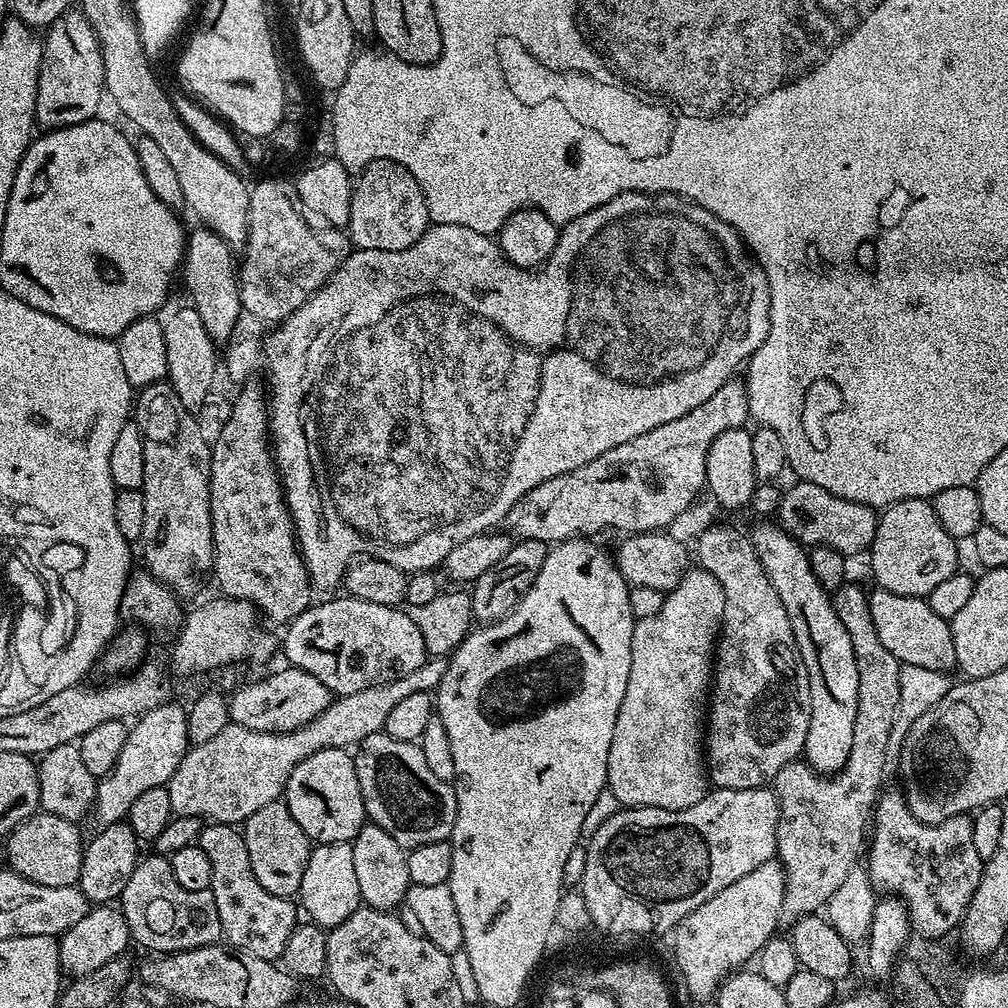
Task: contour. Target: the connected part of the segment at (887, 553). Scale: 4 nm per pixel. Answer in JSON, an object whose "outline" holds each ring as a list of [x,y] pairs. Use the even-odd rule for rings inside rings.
{"outline":[[[927,499],[899,500],[883,509],[876,521],[870,549],[872,576],[879,587],[894,594],[926,598],[934,586],[958,571],[956,548],[957,541],[942,530],[942,522],[938,522],[938,514]]]}

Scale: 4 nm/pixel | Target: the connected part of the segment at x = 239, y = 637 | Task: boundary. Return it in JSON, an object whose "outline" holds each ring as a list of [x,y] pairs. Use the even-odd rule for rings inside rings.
{"outline":[[[219,598],[200,604],[192,613],[183,617],[175,633],[176,645],[172,648],[172,668],[180,676],[192,676],[195,672],[212,672],[215,668],[228,668],[244,659],[268,660],[278,644],[268,632],[260,629],[257,609],[244,600]]]}

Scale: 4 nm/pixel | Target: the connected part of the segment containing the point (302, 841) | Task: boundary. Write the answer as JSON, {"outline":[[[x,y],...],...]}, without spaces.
{"outline":[[[275,800],[262,806],[262,810],[254,810],[254,814],[250,814],[250,818],[244,821],[242,831],[254,878],[258,878],[260,885],[270,890],[270,894],[295,897],[302,886],[302,874],[306,874],[306,862],[314,844],[308,839],[306,830],[294,822],[294,814],[290,814],[287,804]]]}

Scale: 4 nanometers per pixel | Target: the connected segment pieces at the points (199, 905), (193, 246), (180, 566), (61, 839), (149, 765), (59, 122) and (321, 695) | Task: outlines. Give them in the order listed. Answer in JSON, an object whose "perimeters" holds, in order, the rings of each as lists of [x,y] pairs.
{"perimeters":[[[[164,854],[145,855],[137,863],[126,890],[118,901],[120,912],[128,923],[128,934],[152,954],[185,952],[217,943],[222,936],[222,922],[211,890],[185,890],[174,879],[172,861]]],[[[196,226],[193,232],[191,229],[187,233],[186,247],[182,257],[184,288],[192,299],[189,300],[191,307],[195,308],[198,318],[202,318],[206,332],[220,346],[227,345],[233,339],[232,331],[235,330],[240,316],[242,317],[238,264],[235,259],[232,261],[232,255],[234,254],[231,245],[226,244],[207,226]]],[[[161,382],[151,384],[139,389],[138,395],[134,400],[134,422],[144,439],[144,449],[146,450],[146,474],[144,475],[144,487],[142,489],[146,498],[146,522],[142,525],[142,538],[139,543],[144,547],[144,560],[147,571],[152,573],[154,578],[161,580],[165,586],[172,589],[177,594],[184,594],[187,588],[196,588],[204,580],[204,575],[212,572],[212,519],[210,518],[210,458],[212,457],[212,446],[209,437],[204,437],[204,432],[200,429],[197,413],[186,410],[182,406],[182,401],[178,394],[174,394],[171,384]]],[[[43,810],[33,812],[6,837],[7,867],[22,878],[30,878],[30,882],[38,882],[38,886],[79,885],[86,843],[85,837],[80,837],[80,827],[77,821],[58,818],[58,814]]],[[[169,702],[145,712],[133,723],[136,725],[128,728],[128,737],[118,754],[116,765],[109,775],[99,777],[96,785],[94,816],[100,819],[101,825],[121,823],[138,794],[167,785],[190,747],[186,734],[187,717],[183,707],[180,709],[176,702]]],[[[69,10],[62,13],[54,23],[48,25],[42,36],[42,66],[38,70],[38,98],[36,99],[36,122],[41,129],[51,130],[81,124],[93,119],[100,108],[100,99],[105,99],[104,63],[100,43],[84,17],[83,11]]],[[[283,667],[253,684],[242,685],[233,696],[227,697],[228,719],[231,723],[246,726],[246,730],[293,732],[318,718],[318,714],[332,704],[334,693],[322,686],[314,674],[308,674],[301,668]]]]}

